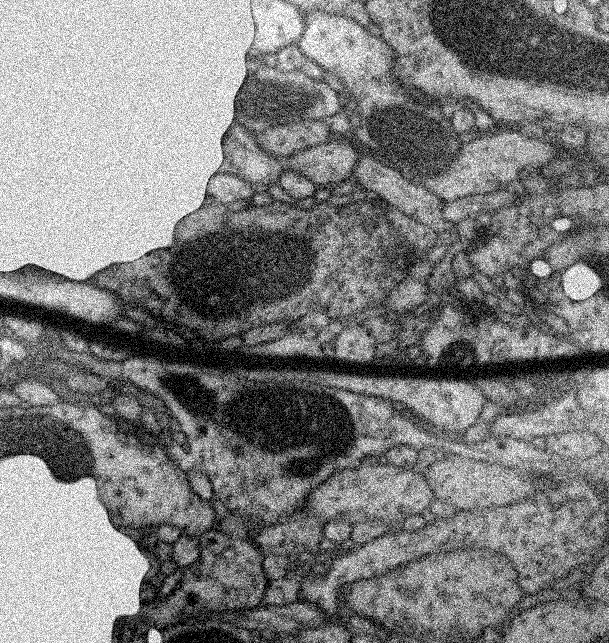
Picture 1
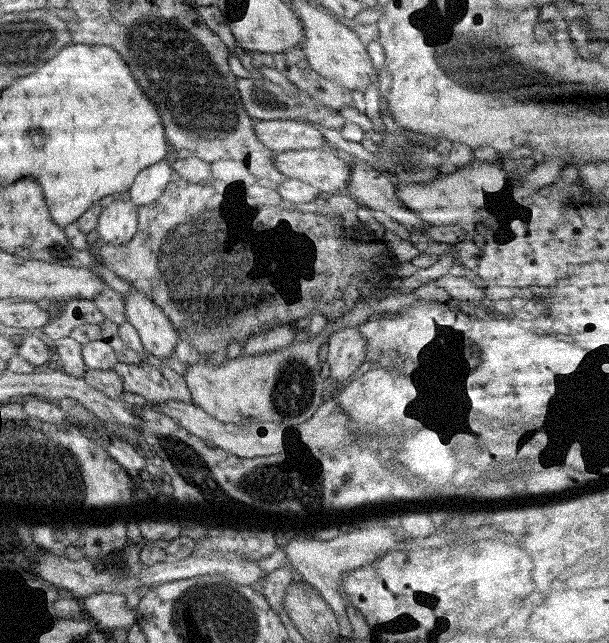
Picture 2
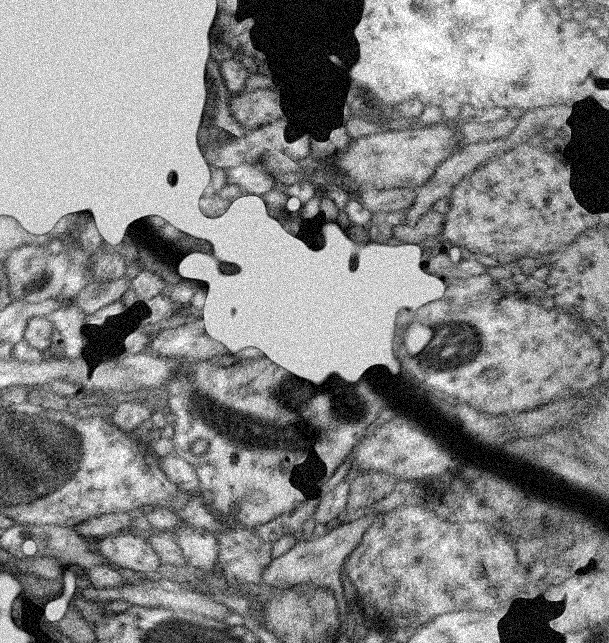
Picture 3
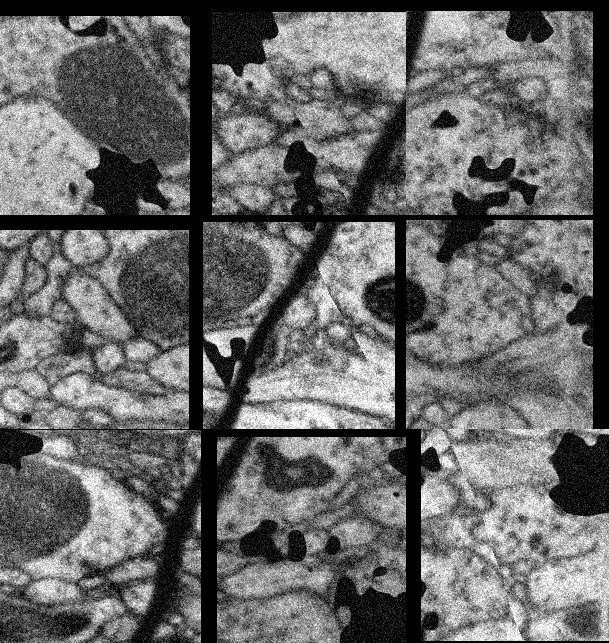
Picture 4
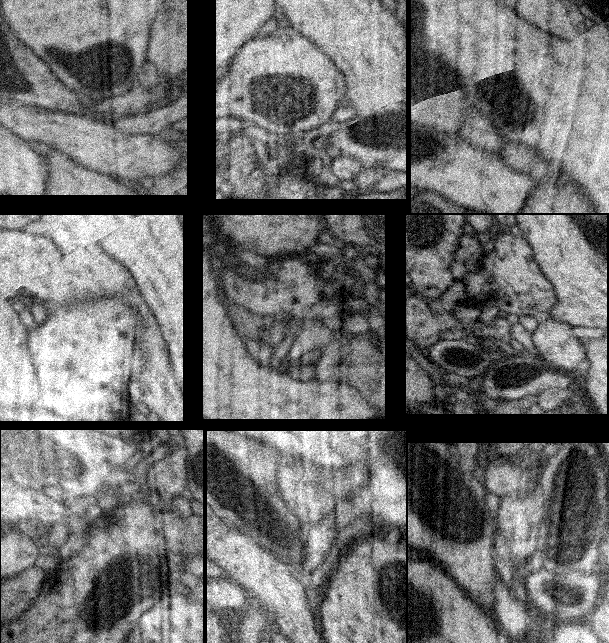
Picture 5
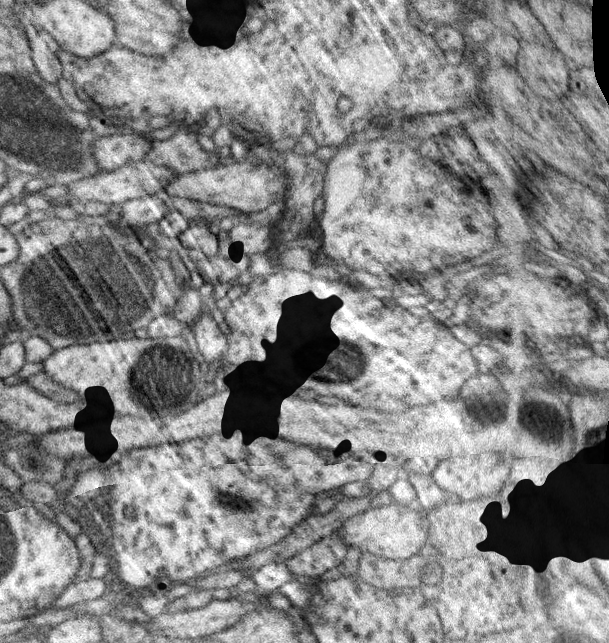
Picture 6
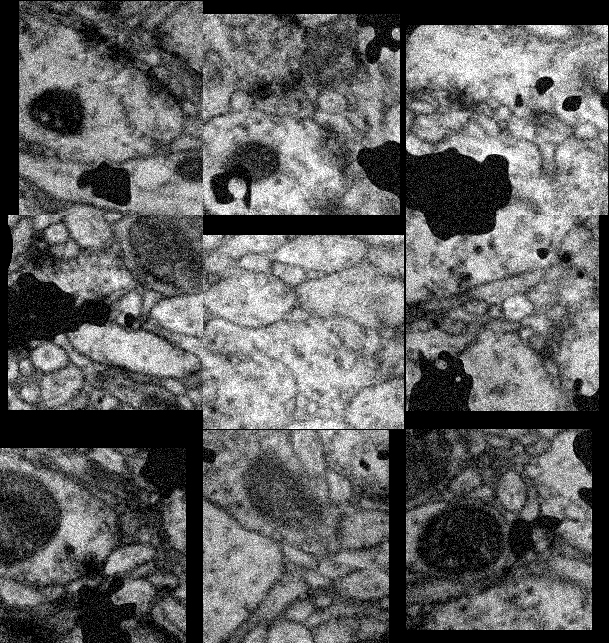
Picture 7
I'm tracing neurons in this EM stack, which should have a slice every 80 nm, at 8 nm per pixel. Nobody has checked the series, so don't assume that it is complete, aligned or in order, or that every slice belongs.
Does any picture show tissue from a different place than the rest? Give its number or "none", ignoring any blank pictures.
5

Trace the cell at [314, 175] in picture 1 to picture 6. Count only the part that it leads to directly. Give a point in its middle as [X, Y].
[138, 179]

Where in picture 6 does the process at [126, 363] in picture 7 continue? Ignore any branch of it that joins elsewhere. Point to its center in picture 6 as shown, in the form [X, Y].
[20, 408]

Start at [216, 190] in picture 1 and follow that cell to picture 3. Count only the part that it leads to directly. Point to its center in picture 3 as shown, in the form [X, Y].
[249, 177]

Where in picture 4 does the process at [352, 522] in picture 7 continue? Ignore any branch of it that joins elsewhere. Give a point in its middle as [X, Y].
[252, 129]

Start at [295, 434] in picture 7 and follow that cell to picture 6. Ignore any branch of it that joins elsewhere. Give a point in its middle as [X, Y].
[43, 49]

